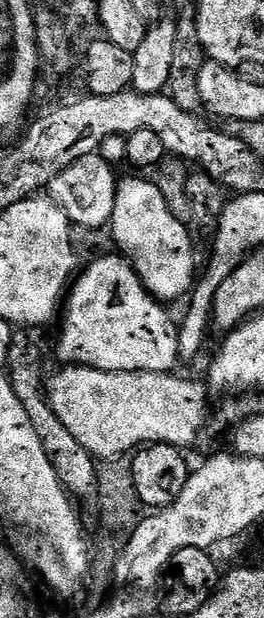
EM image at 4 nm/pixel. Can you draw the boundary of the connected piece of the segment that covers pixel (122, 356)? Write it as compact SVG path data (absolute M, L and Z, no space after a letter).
M117 254L98 255L76 280L72 285L73 293L71 288L63 308L65 325L61 328L61 356L66 365L98 368L104 372L173 372L176 369L179 364L178 325L165 313L166 305L145 289L128 259Z

